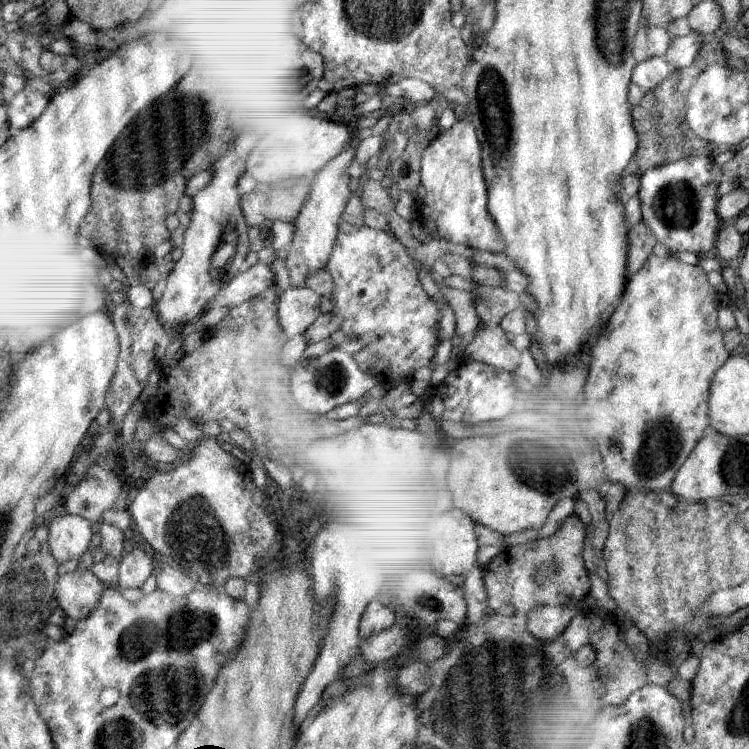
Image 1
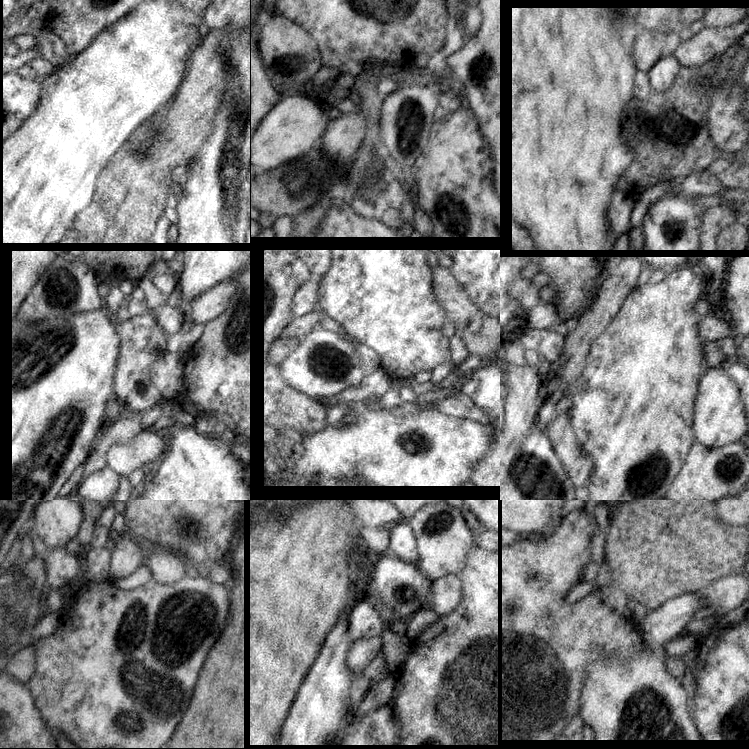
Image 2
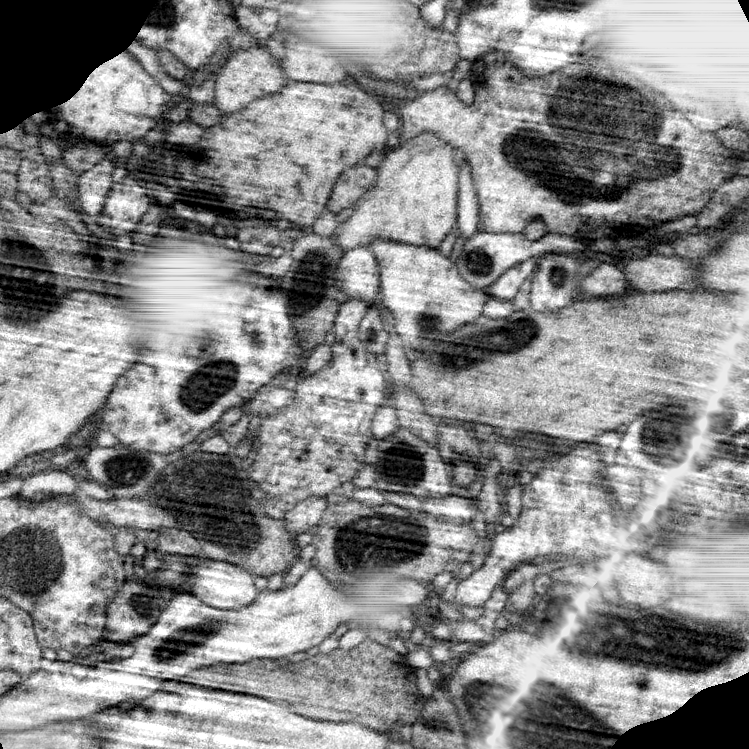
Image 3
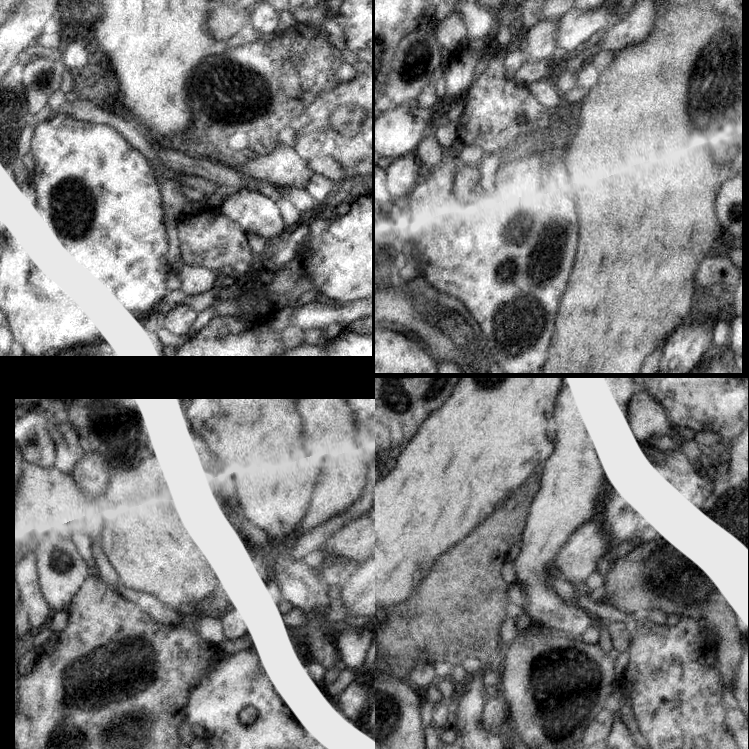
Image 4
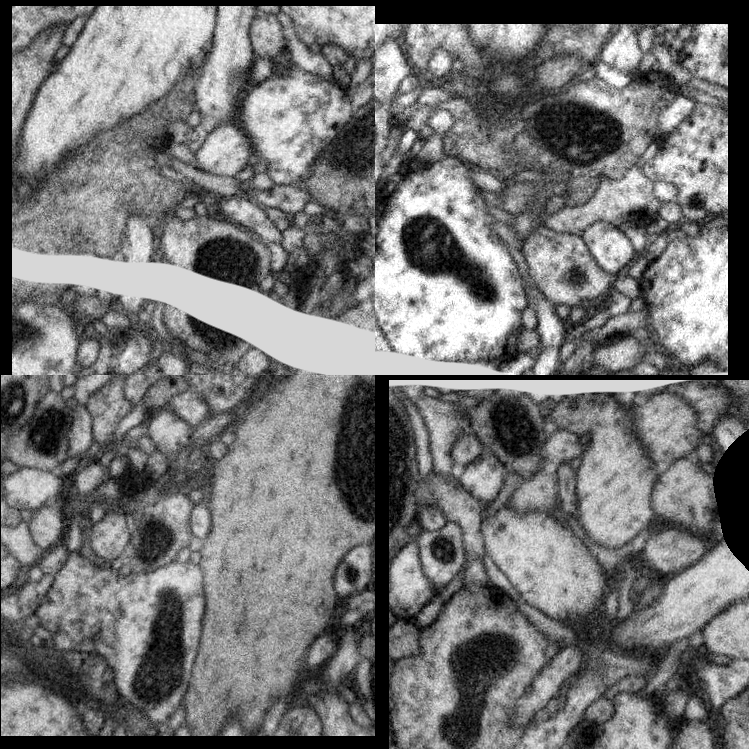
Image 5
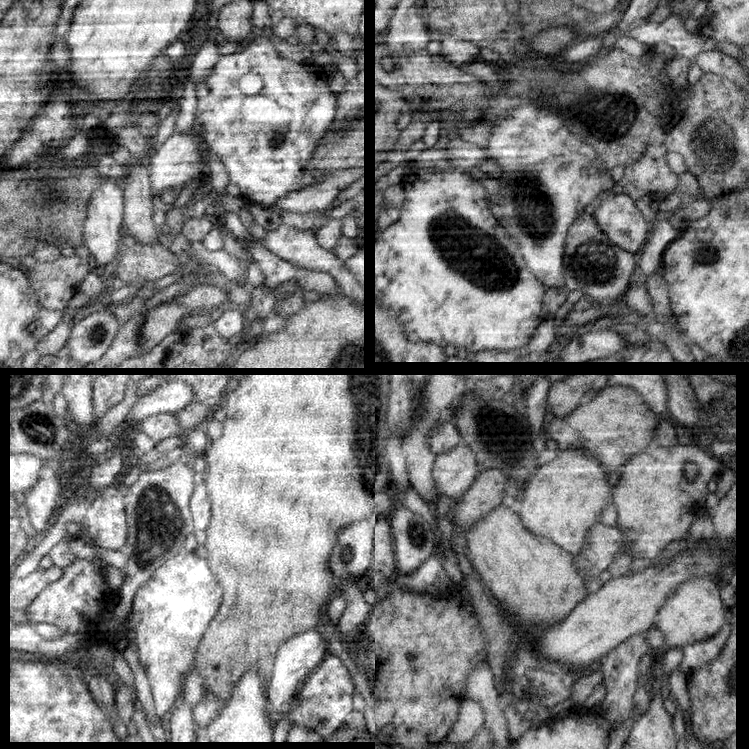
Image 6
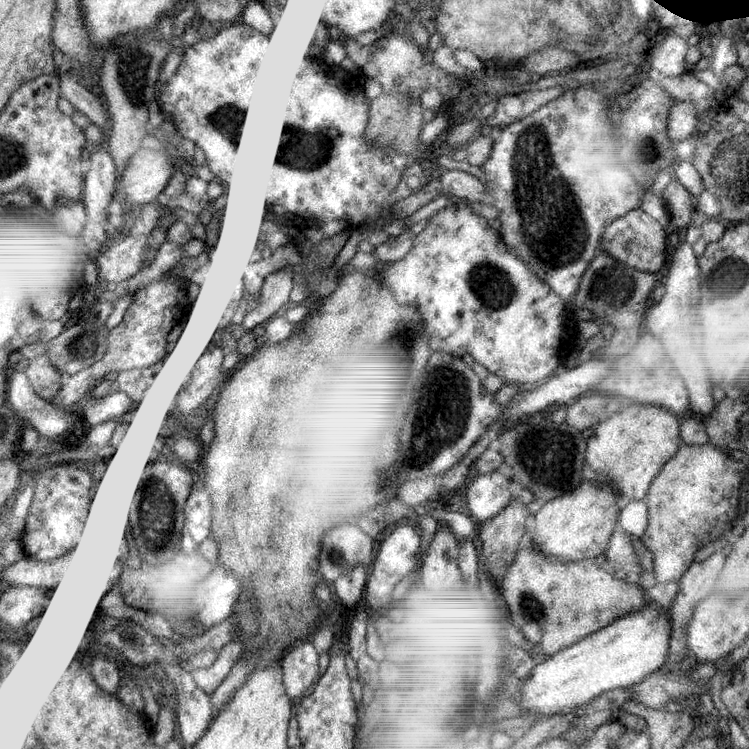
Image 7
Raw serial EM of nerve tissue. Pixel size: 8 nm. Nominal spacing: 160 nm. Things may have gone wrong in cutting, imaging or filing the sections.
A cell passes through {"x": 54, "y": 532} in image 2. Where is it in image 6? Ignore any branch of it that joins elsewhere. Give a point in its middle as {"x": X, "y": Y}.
{"x": 16, "y": 473}

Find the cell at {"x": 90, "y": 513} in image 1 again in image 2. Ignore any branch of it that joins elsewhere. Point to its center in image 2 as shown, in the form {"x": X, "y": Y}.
{"x": 104, "y": 484}

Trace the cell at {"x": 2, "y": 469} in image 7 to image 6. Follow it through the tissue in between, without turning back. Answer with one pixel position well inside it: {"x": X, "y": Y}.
{"x": 42, "y": 500}

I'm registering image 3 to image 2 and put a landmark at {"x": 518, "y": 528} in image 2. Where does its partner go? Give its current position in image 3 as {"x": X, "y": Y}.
{"x": 450, "y": 184}

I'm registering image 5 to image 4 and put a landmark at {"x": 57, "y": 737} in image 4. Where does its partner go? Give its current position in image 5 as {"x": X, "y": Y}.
{"x": 441, "y": 720}

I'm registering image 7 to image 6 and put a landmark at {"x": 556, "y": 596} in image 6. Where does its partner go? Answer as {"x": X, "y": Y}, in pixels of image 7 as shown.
{"x": 593, "y": 605}

